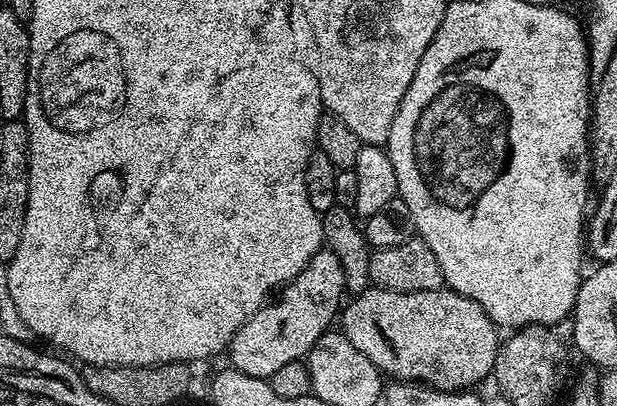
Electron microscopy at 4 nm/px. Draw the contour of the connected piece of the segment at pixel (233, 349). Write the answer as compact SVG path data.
M328 248L318 250L315 256L311 256L311 260L305 265L303 272L299 272L299 276L292 278L276 295L278 298L274 306L272 304L262 306L247 319L243 328L239 328L239 332L235 332L235 336L229 341L227 347L228 365L239 372L247 372L247 376L268 380L275 372L279 372L279 368L284 368L285 365L292 362L302 361L315 344L315 340L319 340L319 336L323 336L332 327L329 326L332 322L334 325L346 294L345 273L343 264L339 264L339 256L335 256Z

